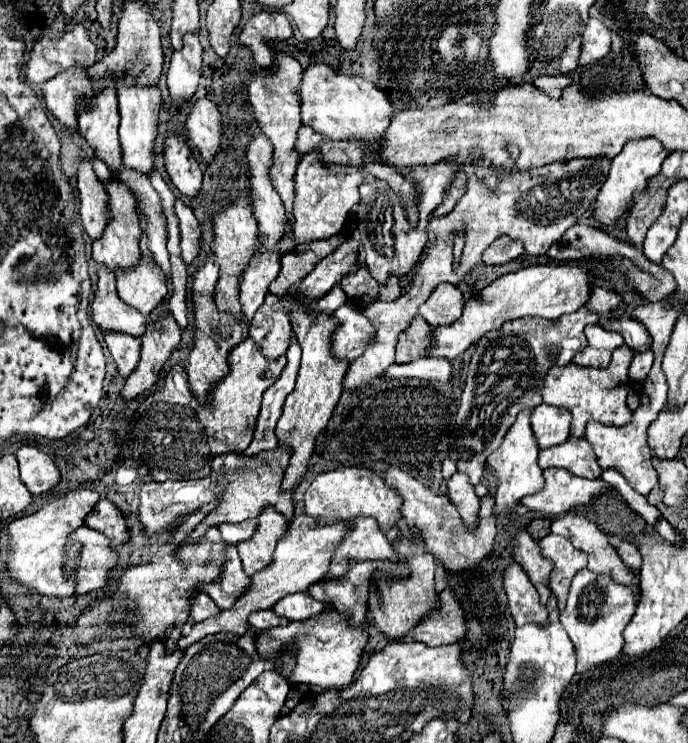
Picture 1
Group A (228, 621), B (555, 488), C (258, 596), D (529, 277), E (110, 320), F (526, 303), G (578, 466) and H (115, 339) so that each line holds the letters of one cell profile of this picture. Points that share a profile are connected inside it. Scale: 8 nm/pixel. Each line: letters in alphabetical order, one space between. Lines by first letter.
A C
B
D F
E
G
H

